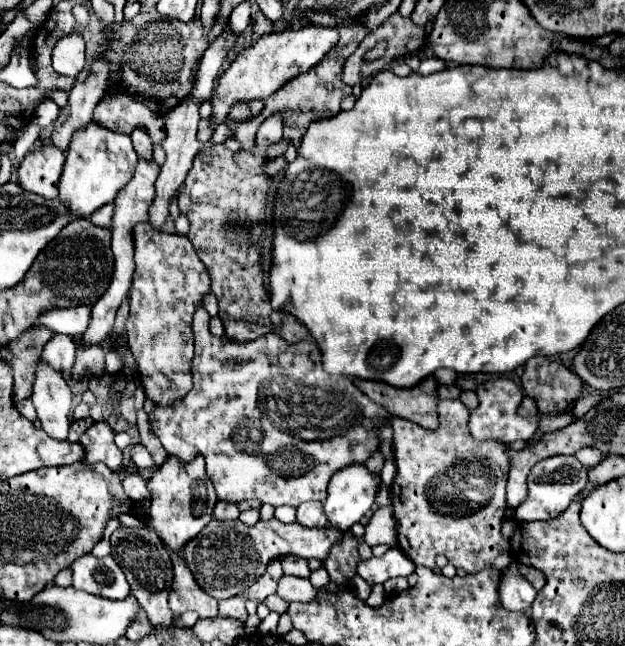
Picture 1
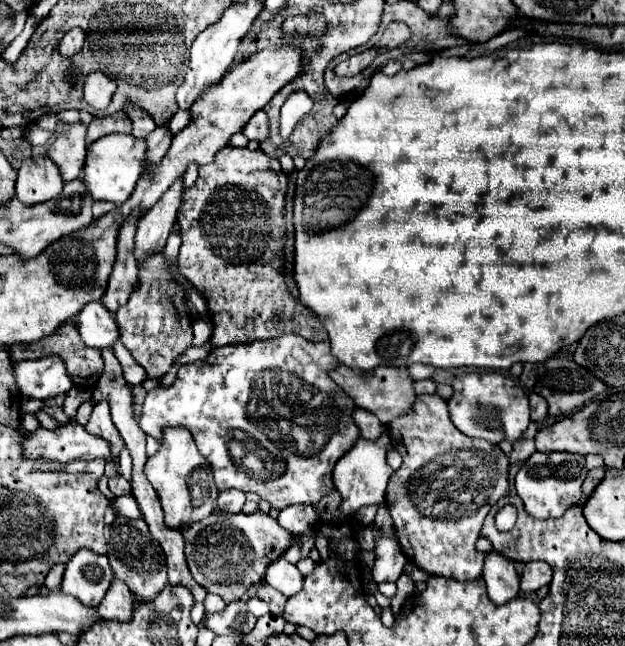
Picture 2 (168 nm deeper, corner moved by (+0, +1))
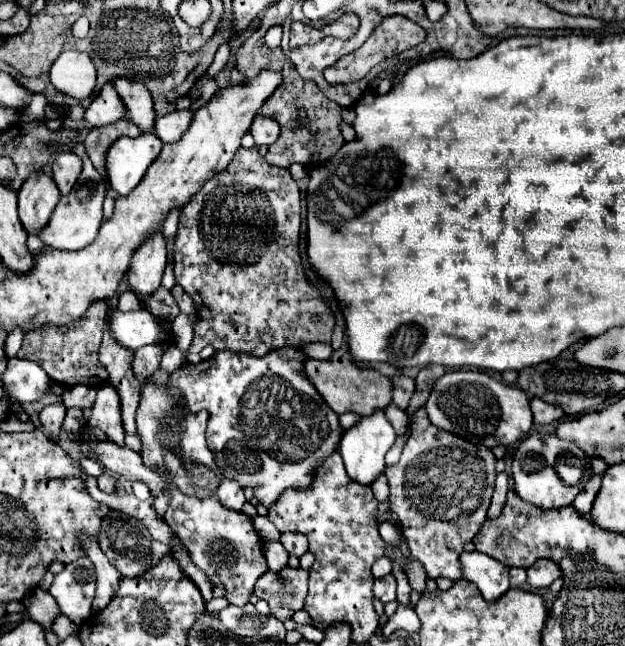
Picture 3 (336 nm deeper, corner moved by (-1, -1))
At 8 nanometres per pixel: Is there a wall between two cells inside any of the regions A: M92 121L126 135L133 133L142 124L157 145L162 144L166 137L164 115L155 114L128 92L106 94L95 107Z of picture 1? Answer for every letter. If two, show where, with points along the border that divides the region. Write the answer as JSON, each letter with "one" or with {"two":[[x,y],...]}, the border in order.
{"A":"one"}

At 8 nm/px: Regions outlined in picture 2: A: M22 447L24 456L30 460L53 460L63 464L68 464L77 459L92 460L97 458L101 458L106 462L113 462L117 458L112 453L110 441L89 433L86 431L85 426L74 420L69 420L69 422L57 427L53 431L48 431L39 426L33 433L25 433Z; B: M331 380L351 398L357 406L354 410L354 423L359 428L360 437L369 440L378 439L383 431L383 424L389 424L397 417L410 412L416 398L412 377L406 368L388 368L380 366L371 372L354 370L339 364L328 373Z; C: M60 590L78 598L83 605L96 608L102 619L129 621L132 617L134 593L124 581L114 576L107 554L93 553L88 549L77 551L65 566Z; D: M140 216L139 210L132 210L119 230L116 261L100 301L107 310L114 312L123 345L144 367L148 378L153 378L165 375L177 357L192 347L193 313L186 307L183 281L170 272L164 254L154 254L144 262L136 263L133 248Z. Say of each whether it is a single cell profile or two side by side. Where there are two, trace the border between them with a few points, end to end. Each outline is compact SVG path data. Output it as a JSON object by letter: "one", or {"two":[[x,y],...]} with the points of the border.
{"A":"one","B":{"two":[[357,407],[369,411],[382,424]]},"C":{"two":[[114,576],[106,592],[96,608]]},"D":{"two":[[138,264],[139,284],[127,300],[114,312]]}}

